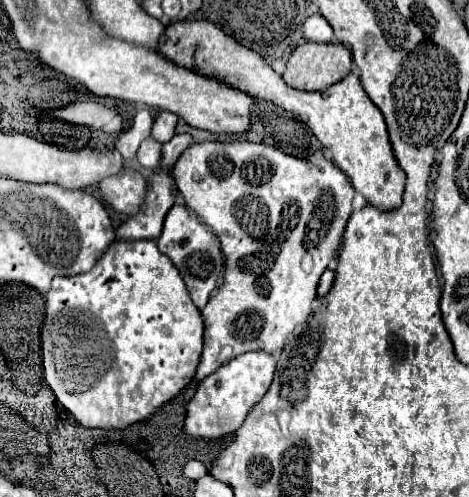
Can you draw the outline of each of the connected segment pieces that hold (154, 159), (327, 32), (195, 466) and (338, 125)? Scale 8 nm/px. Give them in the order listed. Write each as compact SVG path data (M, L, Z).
M147 138L137 152L137 160L141 162L141 166L155 170L159 166L159 154L161 154L161 144L155 138Z
M313 14L311 18L307 18L307 22L303 24L303 34L311 42L331 42L333 40L333 28L331 24L325 22L321 14Z
M189 460L189 462L185 464L185 468L183 468L183 474L185 474L185 478L189 478L189 480L199 480L199 478L203 478L203 474L207 474L207 468L205 468L205 464L199 462L199 460Z
M183 20L169 24L159 40L159 54L169 62L195 70L203 76L235 86L245 94L271 100L273 104L293 112L297 120L309 126L323 148L331 150L335 164L349 176L353 188L365 196L369 204L381 210L389 210L401 204L405 174L397 166L387 142L387 130L383 128L383 114L365 94L359 74L349 74L337 84L321 92L301 92L283 82L283 78L251 48L241 46L229 38L215 24L207 20Z

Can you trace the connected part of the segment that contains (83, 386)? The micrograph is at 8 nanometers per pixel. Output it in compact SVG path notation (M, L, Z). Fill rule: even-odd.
M115 240L91 272L55 278L45 300L47 314L41 328L45 380L81 426L123 430L139 424L193 380L203 350L203 318L189 298L179 270L157 250L157 242Z

